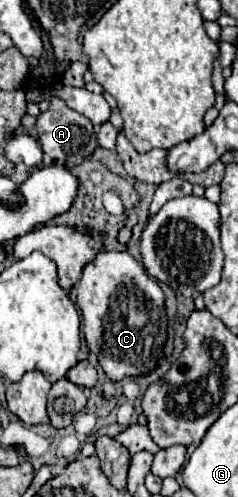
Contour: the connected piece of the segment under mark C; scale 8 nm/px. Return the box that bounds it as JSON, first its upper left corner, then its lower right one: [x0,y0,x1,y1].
[75,251,167,381]

